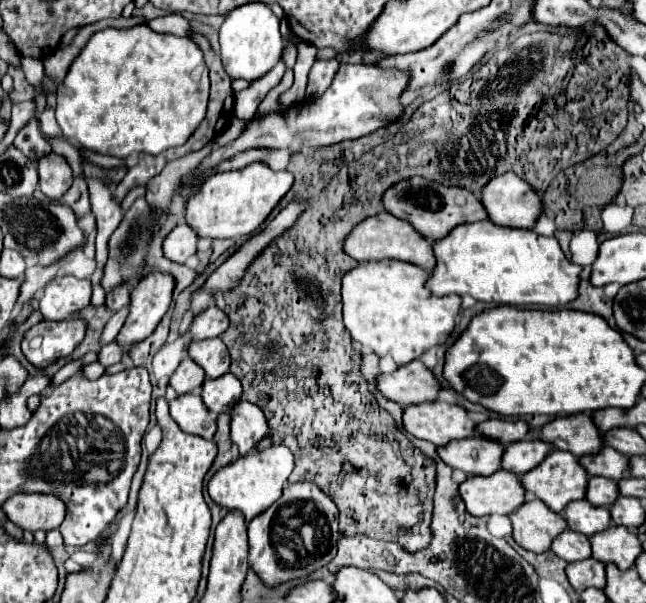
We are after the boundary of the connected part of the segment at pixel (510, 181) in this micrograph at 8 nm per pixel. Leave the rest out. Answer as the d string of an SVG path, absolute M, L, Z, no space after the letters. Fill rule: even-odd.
M515 173L495 175L481 191L483 209L489 221L503 227L533 227L541 213L541 201L535 189Z

